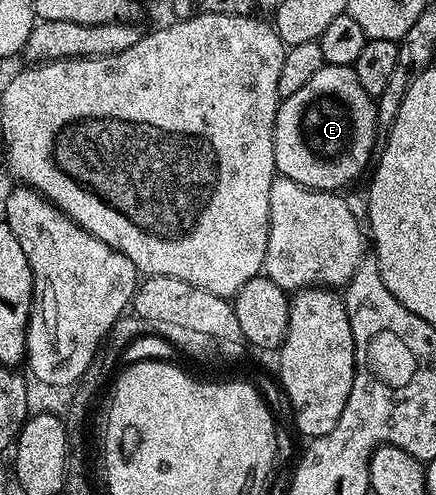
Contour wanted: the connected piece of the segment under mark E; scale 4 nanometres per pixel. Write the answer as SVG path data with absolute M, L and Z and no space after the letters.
M323 63L322 68L316 70L316 74L312 74L312 78L308 78L308 82L304 82L304 86L300 86L300 90L296 90L296 94L285 97L279 103L276 122L274 123L274 166L277 175L292 178L292 182L300 182L305 188L314 188L317 192L338 192L342 190L345 184L352 183L366 167L366 171L371 167L372 157L376 152L374 139L378 135L380 136L380 129L378 127L378 106L375 97L370 96L368 90L364 90L364 86L360 86L360 78L356 78L353 67L349 64L336 66L335 64Z

